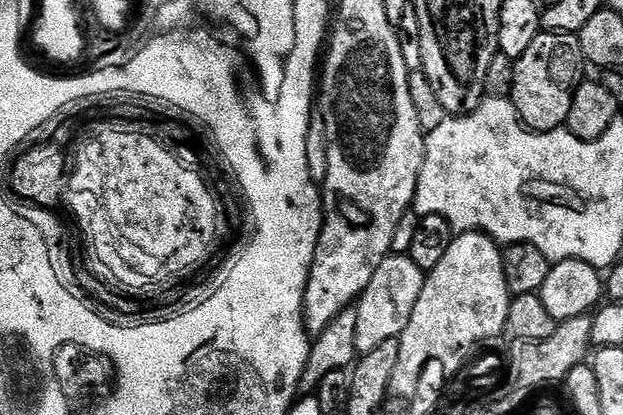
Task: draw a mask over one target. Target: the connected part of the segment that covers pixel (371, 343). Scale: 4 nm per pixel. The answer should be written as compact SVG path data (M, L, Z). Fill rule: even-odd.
M392 254L386 256L377 266L377 274L369 282L357 301L357 353L372 352L381 342L399 340L413 316L414 307L421 297L425 273L411 261L410 255Z

